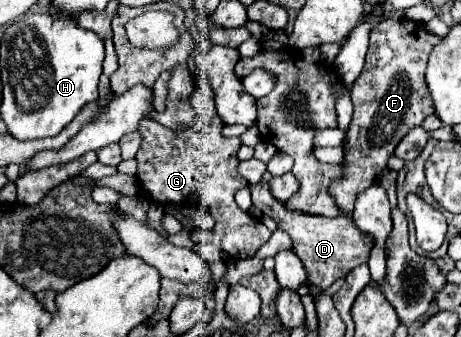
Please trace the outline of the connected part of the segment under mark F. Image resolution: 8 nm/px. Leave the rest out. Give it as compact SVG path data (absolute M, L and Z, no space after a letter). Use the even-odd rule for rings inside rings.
M386 18L378 24L376 30L372 30L364 70L350 88L350 98L352 98L352 104L354 104L354 118L350 122L350 128L346 130L344 162L340 164L342 176L334 178L332 184L330 184L330 196L336 200L336 206L340 208L342 214L352 216L352 208L354 208L358 192L362 192L364 188L374 184L378 174L382 174L388 168L388 158L392 156L396 144L414 126L420 126L426 116L434 114L434 102L432 102L432 96L428 92L424 72L426 72L426 66L428 66L430 52L442 40L444 38L430 34L422 22L414 22L410 18Z

